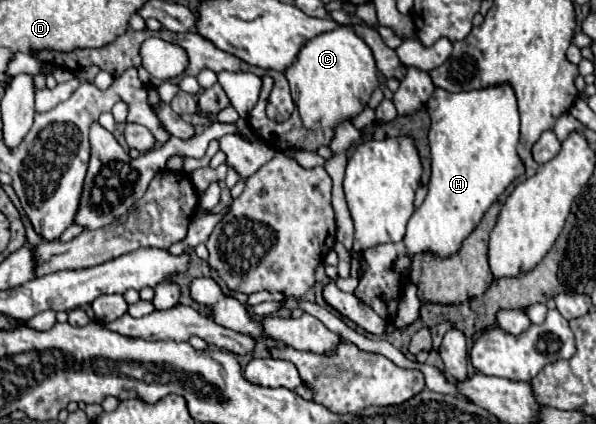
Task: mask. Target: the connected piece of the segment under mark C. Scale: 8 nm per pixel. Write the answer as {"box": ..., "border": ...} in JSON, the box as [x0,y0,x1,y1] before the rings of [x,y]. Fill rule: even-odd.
{"box":[248,21,378,151],"border":[[[352,21],[338,25],[336,29],[320,33],[314,39],[306,41],[296,61],[284,71],[284,75],[288,81],[296,81],[296,87],[298,87],[296,109],[302,119],[300,135],[290,135],[290,131],[288,133],[278,131],[278,123],[272,123],[266,117],[264,97],[260,97],[260,101],[248,115],[248,125],[258,131],[262,141],[266,141],[268,145],[276,145],[280,149],[296,145],[296,147],[314,151],[318,145],[328,143],[332,129],[340,121],[352,119],[354,115],[358,115],[366,107],[370,93],[378,87],[378,69],[376,69],[372,49],[366,45],[362,37],[354,33]],[[316,133],[320,133],[320,139],[316,137]]]}

